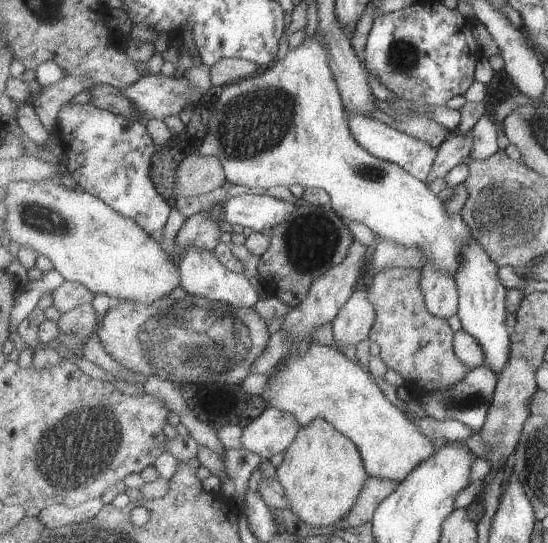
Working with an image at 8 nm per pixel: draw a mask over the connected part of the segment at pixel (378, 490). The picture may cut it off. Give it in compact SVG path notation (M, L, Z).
M370 476L368 482L365 483L364 490L361 491L360 498L353 506L353 510L345 516L344 522L347 523L347 527L356 527L366 522L372 522L381 502L389 498L400 484L401 482L397 482L397 480Z

